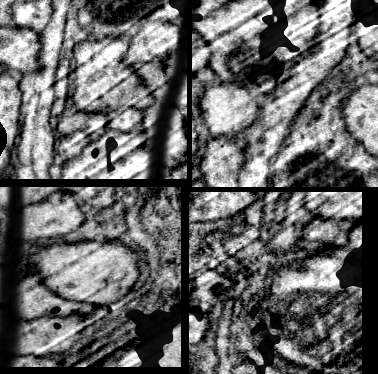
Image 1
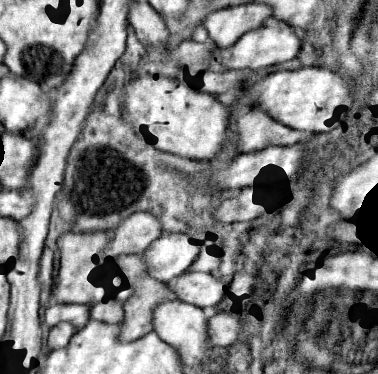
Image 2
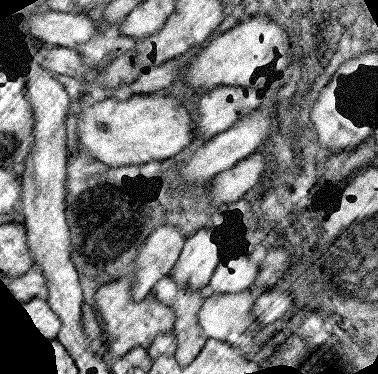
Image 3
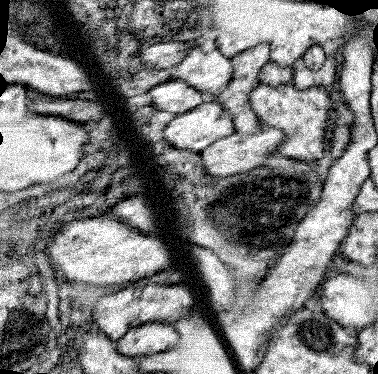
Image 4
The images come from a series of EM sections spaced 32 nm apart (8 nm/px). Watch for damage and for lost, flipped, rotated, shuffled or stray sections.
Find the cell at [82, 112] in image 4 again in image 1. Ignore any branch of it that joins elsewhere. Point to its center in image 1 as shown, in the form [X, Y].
[335, 232]

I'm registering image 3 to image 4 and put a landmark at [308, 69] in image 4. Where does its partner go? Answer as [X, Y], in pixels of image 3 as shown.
[136, 367]

